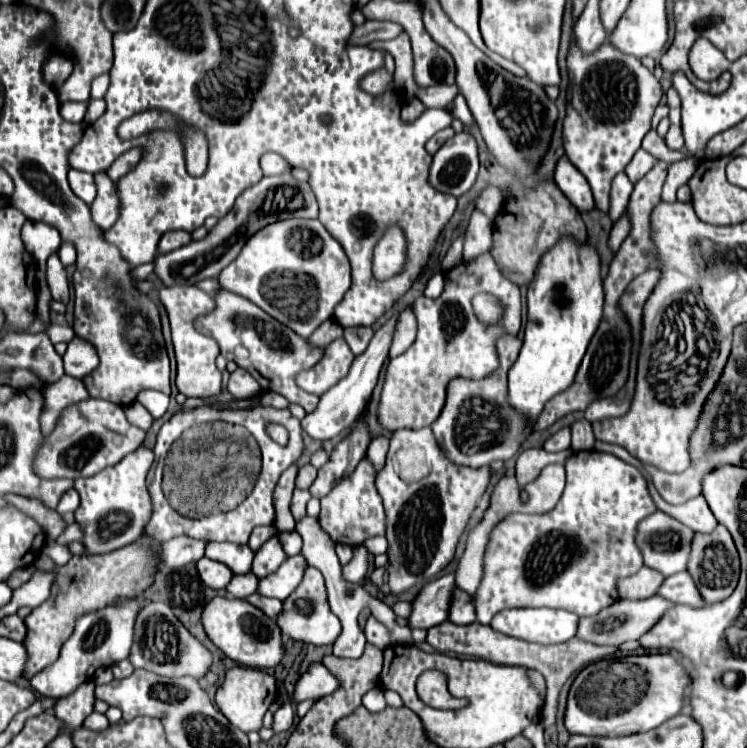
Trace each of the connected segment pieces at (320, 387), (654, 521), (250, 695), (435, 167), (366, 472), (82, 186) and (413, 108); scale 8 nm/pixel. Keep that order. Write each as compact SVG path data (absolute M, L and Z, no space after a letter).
M336 339L324 349L322 359L312 369L302 371L296 381L304 391L322 395L348 375L352 361L354 361L354 355L346 345L346 341Z
M656 511L652 515L648 515L646 519L642 519L636 527L636 545L642 553L644 565L660 571L664 577L678 573L678 571L686 571L686 561L688 561L688 551L690 551L690 543L692 543L692 535L694 531L690 531L690 527L684 527L680 521L668 517L662 511Z
M232 667L226 671L226 679L216 691L216 705L222 711L222 715L240 731L258 731L262 727L262 717L268 711L268 707L276 701L278 687L276 679L270 677L266 671L254 671L248 667Z
M470 131L456 133L434 155L430 183L454 197L466 193L478 175L478 145Z
M364 457L350 477L340 481L326 497L320 499L322 511L318 515L318 523L334 543L358 547L368 537L384 535L386 515L382 509L382 499L374 487L374 477L376 477L376 469L374 469L372 461Z
M70 169L68 181L70 181L72 191L74 191L82 201L86 201L88 205L94 201L94 197L96 197L96 183L94 183L94 175L92 175L92 173L78 171L78 169Z
M408 101L408 103L404 103L404 107L402 107L402 119L404 121L414 121L420 113L424 111L424 105L422 103L414 103L414 101Z

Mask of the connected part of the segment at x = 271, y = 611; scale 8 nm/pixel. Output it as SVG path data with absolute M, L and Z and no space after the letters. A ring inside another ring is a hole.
M258 593L250 595L246 601L252 603L254 607L258 607L260 611L264 611L264 613L266 613L268 617L272 617L272 619L282 611L282 601L278 601L278 599L268 599L268 597L262 597L262 595L258 595Z

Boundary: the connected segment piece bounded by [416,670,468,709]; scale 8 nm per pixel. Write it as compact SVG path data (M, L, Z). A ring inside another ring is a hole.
M437 670L423 672L416 683L420 699L438 709L462 709L468 704L467 699L454 699L447 687L446 676Z

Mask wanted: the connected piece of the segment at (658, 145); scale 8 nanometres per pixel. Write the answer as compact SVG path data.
M650 129L648 135L644 137L642 149L646 149L652 157L662 159L662 161L666 161L666 163L674 163L674 161L680 161L687 156L683 151L670 151L670 149L664 145L664 141L658 137L658 133L656 133L654 129Z

